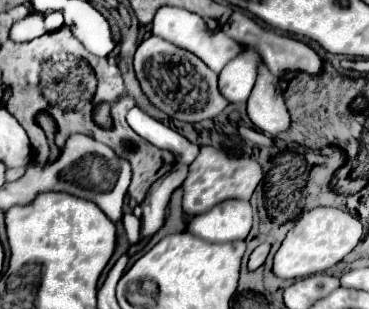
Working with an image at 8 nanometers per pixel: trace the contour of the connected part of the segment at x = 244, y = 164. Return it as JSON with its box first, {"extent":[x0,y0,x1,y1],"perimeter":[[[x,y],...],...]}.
{"extent":[182,146,264,216],"perimeter":[[[202,146],[196,160],[190,164],[188,178],[182,184],[182,190],[184,190],[184,200],[182,200],[184,214],[188,214],[188,216],[204,214],[212,206],[216,206],[216,204],[220,204],[220,202],[224,202],[228,198],[250,200],[254,188],[260,184],[262,178],[264,178],[262,166],[256,160],[228,156],[224,150],[218,150],[214,146]]]}

